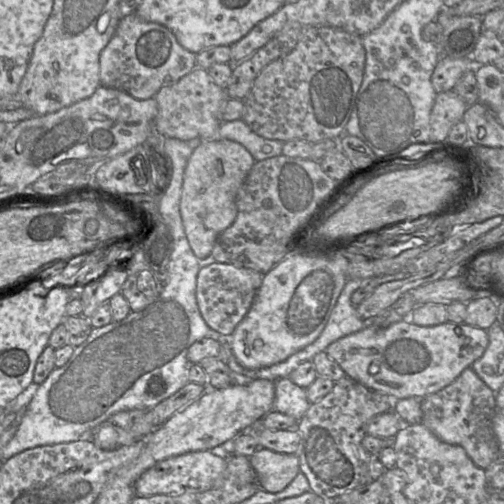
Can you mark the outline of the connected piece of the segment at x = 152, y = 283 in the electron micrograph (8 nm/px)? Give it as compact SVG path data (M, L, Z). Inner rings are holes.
M144 268L129 274L120 293L127 300L131 311L138 312L152 304L161 291L162 285L150 268Z

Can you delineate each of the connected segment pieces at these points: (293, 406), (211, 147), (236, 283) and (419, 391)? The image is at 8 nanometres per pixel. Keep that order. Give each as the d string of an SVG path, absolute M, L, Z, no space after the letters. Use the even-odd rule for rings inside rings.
M288 377L275 381L273 410L291 416L299 421L310 405L306 389L297 386Z
M228 139L202 140L192 152L184 170L180 215L188 243L198 259L211 256L218 236L234 222L238 191L255 162L245 147Z
M218 262L200 268L197 275L196 301L206 324L222 336L231 336L248 313L262 284L262 276L253 270Z
M409 319L396 322L386 328L367 327L330 344L325 352L346 373L346 376L366 386L384 393L394 400L433 394L445 388L468 367L479 359L489 344L486 330L466 323L446 323L435 326L419 326Z

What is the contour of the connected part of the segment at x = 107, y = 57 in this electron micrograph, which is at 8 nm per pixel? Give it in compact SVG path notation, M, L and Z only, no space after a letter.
M136 12L131 13L120 19L114 35L100 53L100 84L126 92L135 99L147 100L153 98L161 88L174 84L190 73L196 67L196 54L183 48L164 25L145 21Z

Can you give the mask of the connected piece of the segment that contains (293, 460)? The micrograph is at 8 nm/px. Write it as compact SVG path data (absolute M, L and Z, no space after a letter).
M263 448L249 457L261 489L276 493L284 490L300 472L296 454L277 453Z

